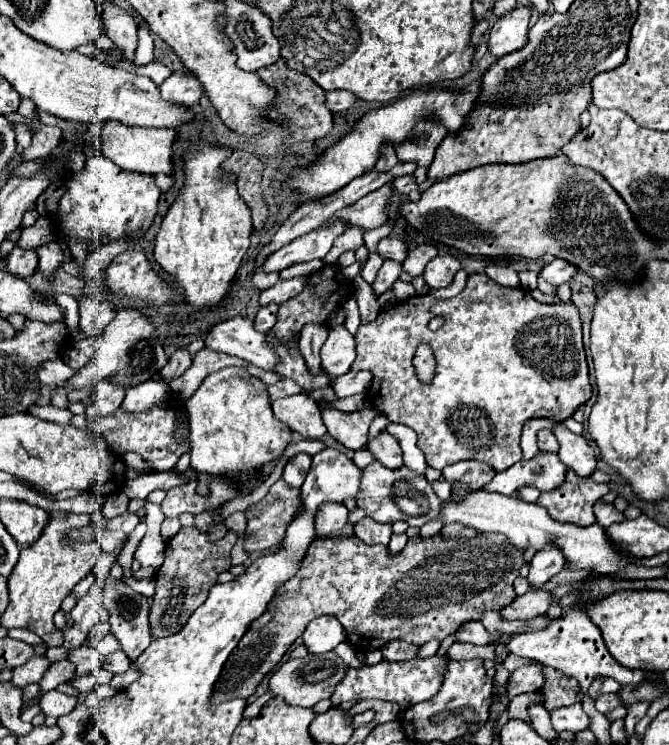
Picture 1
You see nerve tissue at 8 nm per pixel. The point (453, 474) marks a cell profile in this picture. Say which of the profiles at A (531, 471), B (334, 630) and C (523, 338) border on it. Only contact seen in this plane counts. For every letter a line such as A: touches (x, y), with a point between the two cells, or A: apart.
A: touches (490, 480)
B: apart
C: touches (475, 460)

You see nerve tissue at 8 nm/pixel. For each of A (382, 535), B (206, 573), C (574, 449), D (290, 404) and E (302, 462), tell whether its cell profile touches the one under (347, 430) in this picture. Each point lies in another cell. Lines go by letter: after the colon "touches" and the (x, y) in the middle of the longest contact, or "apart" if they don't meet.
A: apart
B: apart
C: apart
D: touches (321, 418)
E: apart

